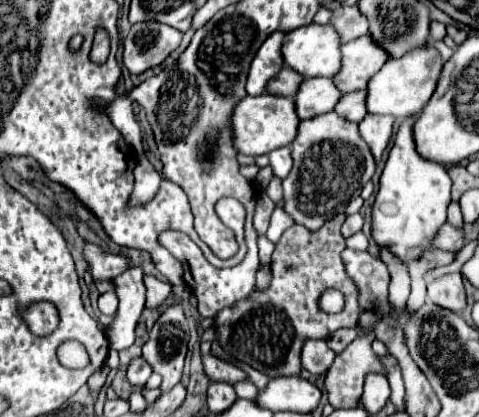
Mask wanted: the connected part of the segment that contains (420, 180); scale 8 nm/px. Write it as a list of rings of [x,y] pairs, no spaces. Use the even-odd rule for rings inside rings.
[[[405,120],[399,126],[385,170],[379,180],[379,190],[375,194],[375,204],[371,212],[373,240],[379,248],[385,246],[405,264],[419,260],[423,250],[433,248],[433,238],[437,236],[439,228],[447,222],[447,206],[451,202],[451,178],[445,166],[423,160],[415,152],[411,126],[413,120]]]

